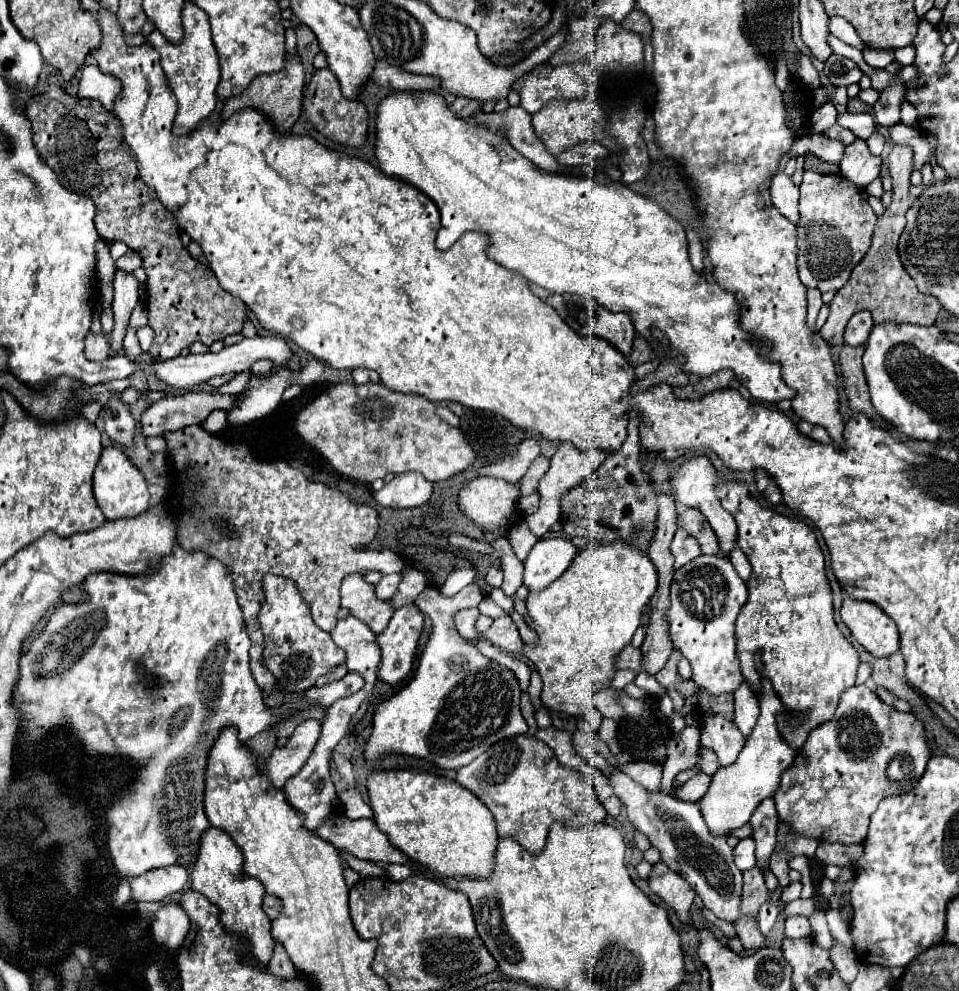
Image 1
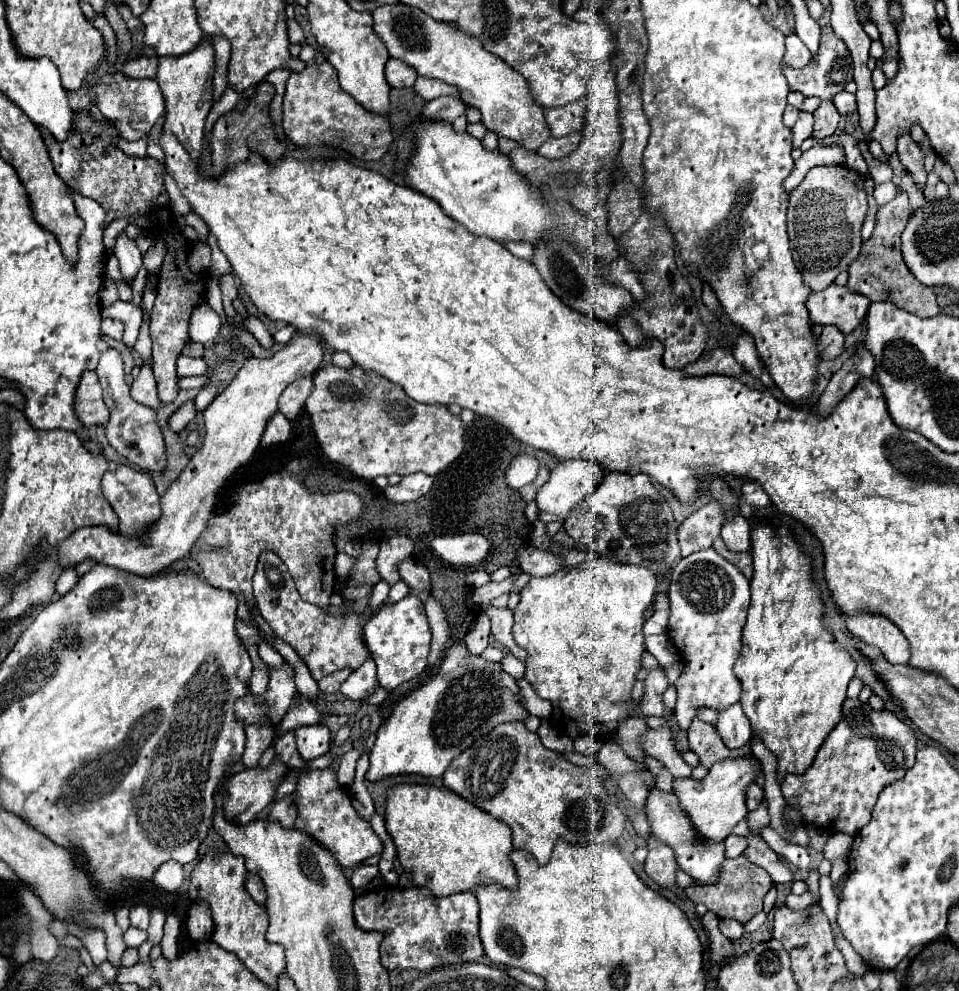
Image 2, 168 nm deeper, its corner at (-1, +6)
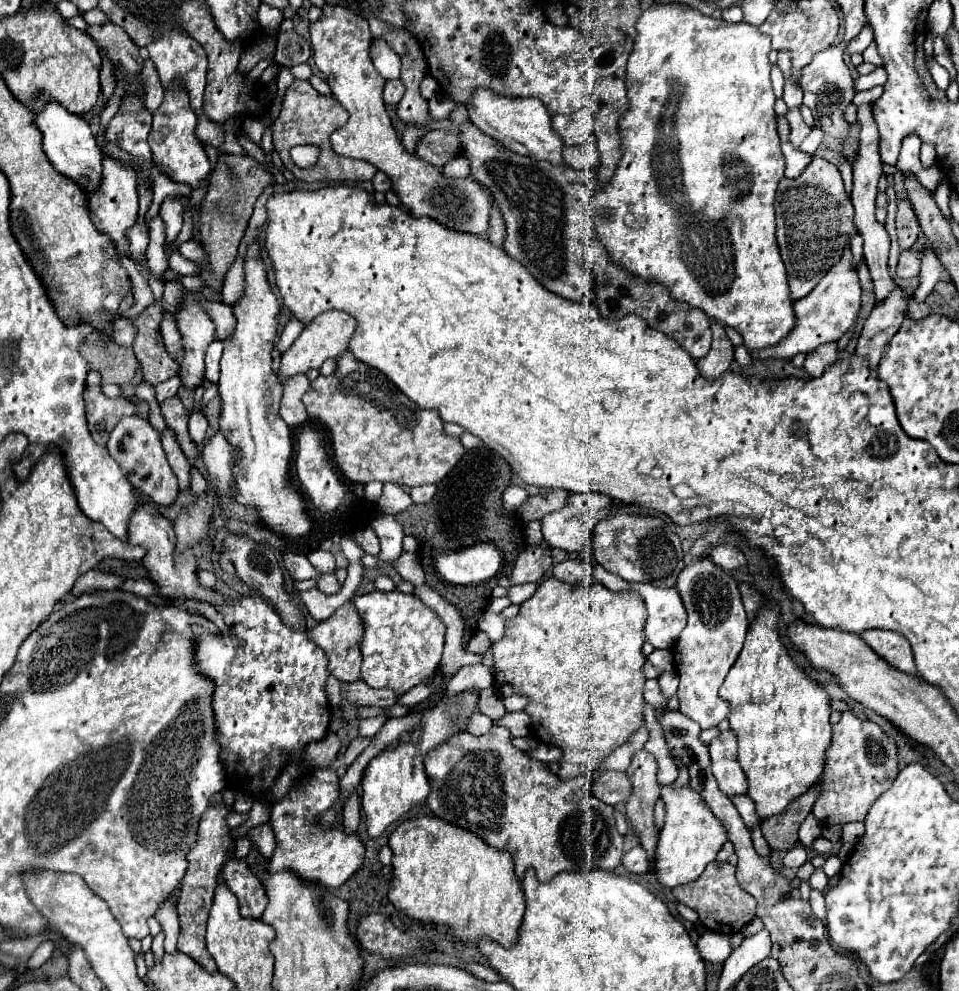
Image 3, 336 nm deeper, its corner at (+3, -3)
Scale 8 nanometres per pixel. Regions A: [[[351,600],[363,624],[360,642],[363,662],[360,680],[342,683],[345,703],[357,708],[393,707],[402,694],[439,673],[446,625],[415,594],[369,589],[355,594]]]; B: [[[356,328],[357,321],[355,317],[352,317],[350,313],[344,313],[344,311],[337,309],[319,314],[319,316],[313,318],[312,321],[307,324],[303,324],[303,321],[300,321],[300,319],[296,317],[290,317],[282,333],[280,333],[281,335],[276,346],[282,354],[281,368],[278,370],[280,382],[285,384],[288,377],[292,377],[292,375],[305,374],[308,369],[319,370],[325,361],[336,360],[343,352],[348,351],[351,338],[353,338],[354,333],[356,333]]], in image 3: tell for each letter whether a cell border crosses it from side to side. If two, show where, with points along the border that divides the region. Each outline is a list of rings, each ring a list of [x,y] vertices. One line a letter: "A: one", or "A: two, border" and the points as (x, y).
A: two, border (360, 680), (368, 686), (389, 688), (401, 694)
B: two, border (305, 324), (288, 349), (282, 354)

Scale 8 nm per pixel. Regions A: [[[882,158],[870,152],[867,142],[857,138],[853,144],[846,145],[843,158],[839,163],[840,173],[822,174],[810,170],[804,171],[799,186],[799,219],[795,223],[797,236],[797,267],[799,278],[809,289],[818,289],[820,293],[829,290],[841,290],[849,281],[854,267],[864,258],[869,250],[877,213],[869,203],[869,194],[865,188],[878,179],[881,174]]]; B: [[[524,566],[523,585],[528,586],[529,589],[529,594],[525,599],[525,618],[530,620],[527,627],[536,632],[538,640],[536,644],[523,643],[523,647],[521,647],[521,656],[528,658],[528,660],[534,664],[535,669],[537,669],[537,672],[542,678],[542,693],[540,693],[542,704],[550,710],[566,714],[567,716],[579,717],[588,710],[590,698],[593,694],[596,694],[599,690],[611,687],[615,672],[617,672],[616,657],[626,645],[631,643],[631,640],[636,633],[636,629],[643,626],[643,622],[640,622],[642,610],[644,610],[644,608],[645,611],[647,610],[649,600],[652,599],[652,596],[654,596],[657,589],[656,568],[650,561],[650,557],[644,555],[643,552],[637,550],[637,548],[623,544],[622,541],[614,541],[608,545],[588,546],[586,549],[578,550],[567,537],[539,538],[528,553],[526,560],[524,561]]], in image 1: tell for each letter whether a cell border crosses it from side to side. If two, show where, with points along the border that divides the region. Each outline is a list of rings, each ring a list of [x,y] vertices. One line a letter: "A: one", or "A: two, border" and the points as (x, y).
A: two, border (841, 172), (844, 177), (864, 188)
B: two, border (579, 550), (573, 557), (571, 564), (556, 579), (544, 588), (529, 593)

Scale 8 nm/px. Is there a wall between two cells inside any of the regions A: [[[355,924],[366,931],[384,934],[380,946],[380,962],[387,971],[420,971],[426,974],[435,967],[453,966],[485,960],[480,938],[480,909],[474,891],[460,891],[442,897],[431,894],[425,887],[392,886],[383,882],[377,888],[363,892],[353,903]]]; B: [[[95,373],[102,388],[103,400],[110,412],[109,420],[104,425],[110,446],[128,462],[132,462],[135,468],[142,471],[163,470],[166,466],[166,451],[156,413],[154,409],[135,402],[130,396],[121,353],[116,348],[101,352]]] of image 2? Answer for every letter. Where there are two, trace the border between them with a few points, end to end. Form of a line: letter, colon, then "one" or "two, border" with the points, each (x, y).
A: one
B: one

